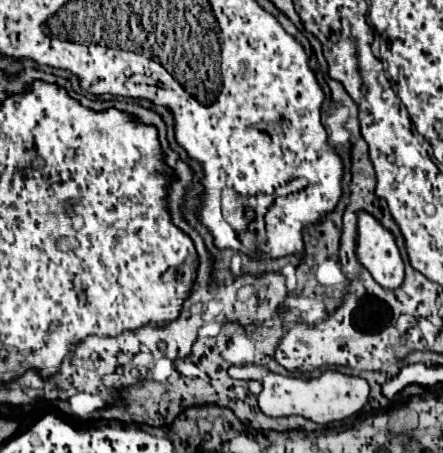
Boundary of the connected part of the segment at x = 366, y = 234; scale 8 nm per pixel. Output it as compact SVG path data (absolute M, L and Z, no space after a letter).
M359 212L357 256L383 288L399 288L403 282L403 260L393 234L383 228L371 214Z

